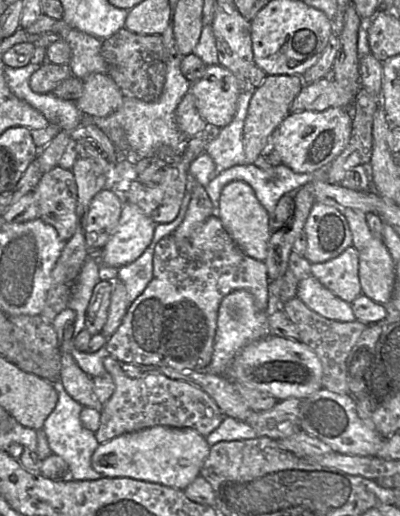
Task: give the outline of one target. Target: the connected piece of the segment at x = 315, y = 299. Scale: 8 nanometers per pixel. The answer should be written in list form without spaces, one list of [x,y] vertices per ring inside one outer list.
[[[313,275],[298,281],[297,296],[307,307],[327,319],[339,322],[357,320],[352,304],[337,297]]]

